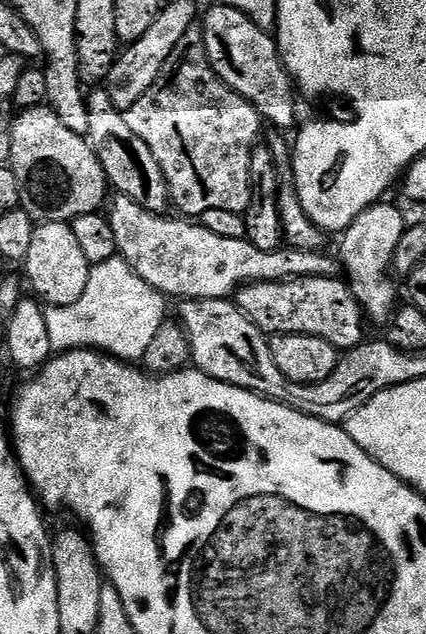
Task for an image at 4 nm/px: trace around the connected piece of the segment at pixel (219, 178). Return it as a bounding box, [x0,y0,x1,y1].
[124,26,264,217]

